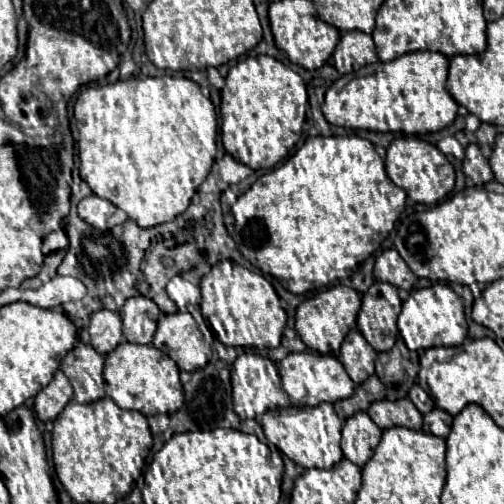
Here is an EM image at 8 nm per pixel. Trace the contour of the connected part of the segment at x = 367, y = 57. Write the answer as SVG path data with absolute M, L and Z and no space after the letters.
M361 31L343 33L343 37L339 39L335 53L333 53L333 65L337 67L337 71L341 75L359 71L361 67L377 63L377 61L379 61L379 57L377 57L371 35L361 33Z

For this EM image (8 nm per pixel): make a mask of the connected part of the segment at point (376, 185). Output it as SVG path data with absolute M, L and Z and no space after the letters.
M309 137L305 141L305 145L295 153L291 155L285 163L281 163L279 167L275 167L273 171L261 175L247 193L239 195L235 205L231 207L233 211L233 217L235 217L235 231L233 231L233 241L237 245L237 249L241 251L241 255L253 265L257 267L263 275L271 275L275 277L287 291L295 293L295 295L311 295L315 291L321 291L323 287L335 283L335 281L341 281L341 279L347 279L351 277L359 265L369 259L377 249L379 245L387 239L387 235L391 233L391 229L395 227L395 221L399 219L399 215L403 213L405 209L405 191L401 187L397 187L385 173L385 163L383 159L379 157L379 153L375 151L373 143L367 141L367 139L361 139L361 137Z

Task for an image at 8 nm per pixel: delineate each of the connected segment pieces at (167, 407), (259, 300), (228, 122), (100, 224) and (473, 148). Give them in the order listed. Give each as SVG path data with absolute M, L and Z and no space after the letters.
M121 343L105 357L105 391L121 409L139 411L145 417L171 415L183 407L183 385L179 381L177 365L153 345Z
M223 261L202 277L199 286L202 315L209 321L215 336L224 345L259 351L275 349L281 345L287 315L279 303L273 285L261 273L249 271L233 261Z
M269 55L237 61L221 89L221 135L223 147L233 159L251 169L271 169L289 155L301 137L307 113L303 79Z
M91 195L79 203L79 217L85 223L89 223L91 227L97 227L101 231L109 229L109 219L115 211L117 211L117 207L113 203L109 203L107 199L101 199L97 195Z
M469 145L465 149L465 159L463 159L463 173L473 179L475 185L485 185L493 179L493 171L487 163L487 159L481 155L477 145Z

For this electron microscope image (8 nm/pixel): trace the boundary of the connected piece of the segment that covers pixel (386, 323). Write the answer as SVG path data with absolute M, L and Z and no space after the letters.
M373 283L363 295L363 305L357 315L357 329L375 351L389 351L399 335L399 313L401 299L397 289L389 283Z

